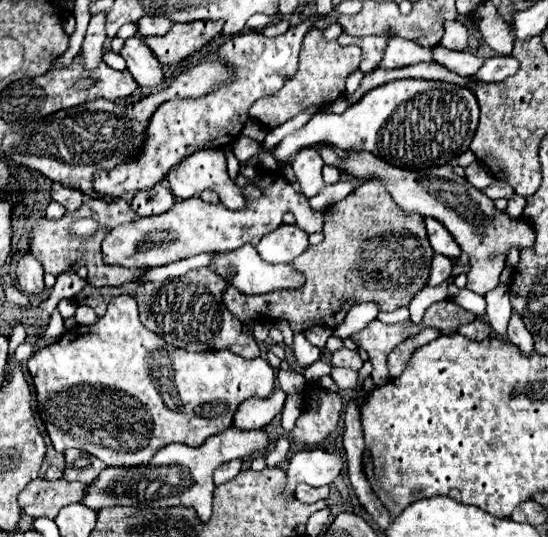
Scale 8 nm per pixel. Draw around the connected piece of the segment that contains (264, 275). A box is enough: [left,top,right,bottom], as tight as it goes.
[212,245,304,295]

